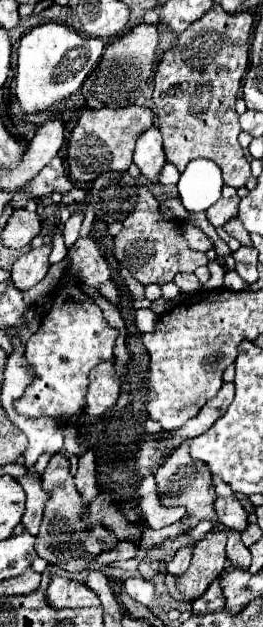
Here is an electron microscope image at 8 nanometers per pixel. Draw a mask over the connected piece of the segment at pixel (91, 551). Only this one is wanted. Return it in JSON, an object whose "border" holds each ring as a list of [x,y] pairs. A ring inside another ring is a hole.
{"border":[[[61,452],[53,454],[43,476],[41,476],[41,486],[43,490],[49,494],[49,500],[45,504],[45,514],[43,514],[43,522],[41,522],[41,530],[37,534],[37,544],[35,550],[41,558],[45,558],[51,566],[63,568],[67,572],[81,572],[85,568],[91,568],[89,558],[109,550],[117,544],[117,538],[113,534],[109,534],[103,526],[95,526],[95,532],[87,532],[87,524],[85,524],[85,516],[87,516],[87,506],[81,500],[75,484],[73,484],[73,476],[69,472],[69,458]]]}

